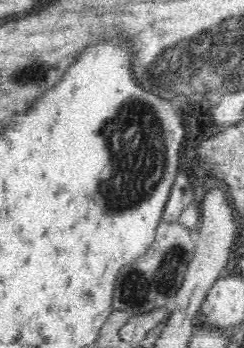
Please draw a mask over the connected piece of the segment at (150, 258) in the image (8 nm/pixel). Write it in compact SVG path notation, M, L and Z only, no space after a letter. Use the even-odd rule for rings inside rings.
M161 221L148 250L118 273L112 296L112 310L134 316L164 308L174 302L195 251L195 234L180 223Z

